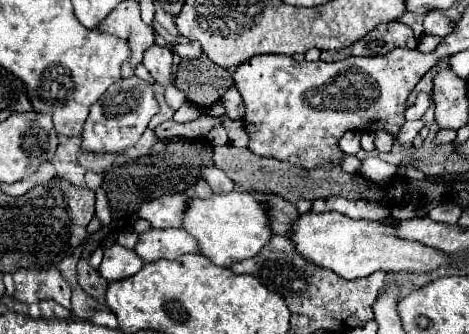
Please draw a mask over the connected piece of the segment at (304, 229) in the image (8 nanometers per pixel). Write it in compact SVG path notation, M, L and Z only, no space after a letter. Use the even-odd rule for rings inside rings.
M305 212L291 224L291 236L295 250L309 262L323 266L345 280L369 276L377 270L383 272L431 272L449 262L447 254L427 248L421 242L409 242L395 236L395 228L383 222L353 220L339 212Z

